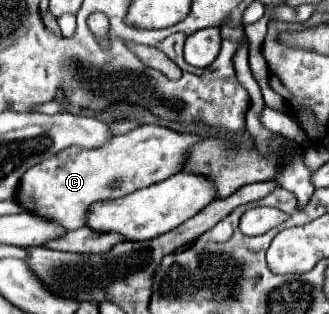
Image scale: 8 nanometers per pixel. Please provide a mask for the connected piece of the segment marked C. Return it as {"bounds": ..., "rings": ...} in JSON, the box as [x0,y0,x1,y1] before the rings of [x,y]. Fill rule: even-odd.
{"bounds":[16,125,200,231],"rings":[[[140,125],[124,135],[108,139],[96,149],[72,145],[36,163],[22,175],[16,187],[16,203],[38,217],[62,225],[66,231],[80,229],[88,205],[124,197],[176,175],[182,169],[186,151],[196,141],[200,141],[196,135],[176,133],[158,125]]]}

